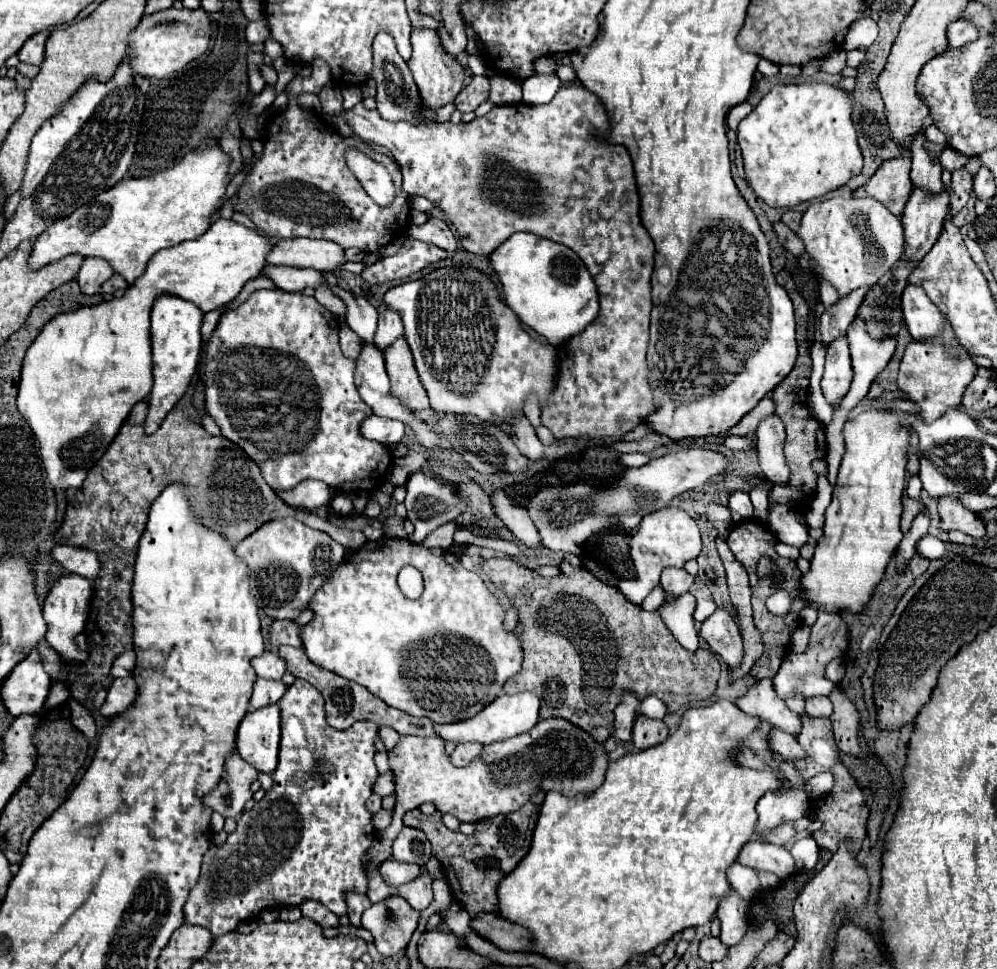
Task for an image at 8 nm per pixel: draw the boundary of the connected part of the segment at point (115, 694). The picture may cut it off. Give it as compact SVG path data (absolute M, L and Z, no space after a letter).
M132 677L114 679L114 683L108 689L108 697L100 707L100 715L112 717L116 713L124 713L128 707L134 705L136 697L138 697L138 685Z

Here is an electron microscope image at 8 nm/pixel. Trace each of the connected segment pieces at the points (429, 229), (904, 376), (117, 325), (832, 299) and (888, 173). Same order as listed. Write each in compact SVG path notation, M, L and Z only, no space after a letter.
M428 217L428 221L424 225L410 225L408 237L426 241L426 243L434 243L434 245L446 249L448 253L454 253L456 245L458 245L450 227L438 217Z
M938 339L938 343L912 341L906 347L906 353L900 363L898 387L900 387L900 391L904 391L904 395L908 399L912 399L916 403L916 409L922 413L922 417L926 421L934 421L934 419L938 419L938 415L942 415L950 407L958 407L962 403L966 385L974 379L976 365L972 363L972 357L966 351L962 351L960 355L962 355L960 359L952 357L944 349L944 343L940 343L940 339Z
M218 217L210 229L200 237L200 239L194 239L194 241L184 241L180 245L174 245L174 247L168 247L168 249L162 249L158 251L158 255L154 255L154 259L150 259L148 263L148 269L134 281L132 287L128 287L128 291L124 293L122 299L110 299L110 301L104 301L100 305L94 305L94 307L82 307L78 311L72 311L72 313L62 313L62 315L56 315L42 331L40 335L34 339L34 343L28 347L26 351L26 357L24 357L24 363L22 363L22 379L20 379L20 387L18 387L18 411L20 415L28 421L32 433L36 435L36 439L40 441L40 457L42 457L42 463L44 463L44 469L46 469L46 475L48 475L48 481L52 485L54 491L68 491L70 487L82 487L90 467L96 465L96 461L104 455L106 447L112 443L112 439L116 437L116 433L120 431L124 419L128 417L130 409L134 407L134 403L146 399L152 391L152 385L154 385L154 375L152 375L152 357L148 355L150 353L150 341L148 341L148 319L150 319L150 309L152 309L152 303L156 299L156 295L160 293L170 293L170 295L178 295L182 299L188 299L192 303L196 303L204 313L212 311L212 309L218 309L226 303L230 303L238 293L240 289L250 281L250 279L256 279L262 269L266 267L266 255L272 251L272 241L262 237L260 233L254 233L254 229L248 229L232 219L224 219L224 217Z
M820 279L818 283L820 283L820 299L822 299L822 303L826 307L830 307L832 303L836 303L838 301L838 293L830 287L830 283L826 283L826 279Z
M906 149L900 159L890 159L872 175L868 183L854 191L854 197L872 197L890 209L896 217L902 215L904 205L912 193L910 181L910 151Z

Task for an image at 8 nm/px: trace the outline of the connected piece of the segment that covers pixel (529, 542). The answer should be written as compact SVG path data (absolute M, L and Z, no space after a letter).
M496 491L496 493L490 497L490 501L492 501L492 505L494 505L496 515L504 521L504 525L506 525L528 549L538 549L538 547L542 547L538 529L534 527L534 521L530 519L530 515L528 515L526 509L518 507L512 499L508 499L504 491Z

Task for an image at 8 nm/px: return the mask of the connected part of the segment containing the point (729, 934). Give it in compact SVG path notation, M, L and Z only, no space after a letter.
M730 895L726 899L720 901L718 905L718 919L722 923L722 931L720 931L720 939L728 945L728 947L736 947L742 937L748 931L748 923L746 923L746 913L744 913L744 901L742 897Z

